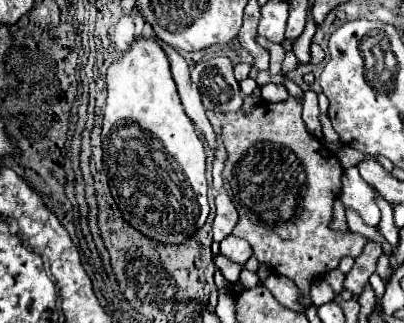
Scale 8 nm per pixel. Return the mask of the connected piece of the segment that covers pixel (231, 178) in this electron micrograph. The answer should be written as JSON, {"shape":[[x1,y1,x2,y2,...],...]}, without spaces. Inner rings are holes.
{"shape":[[288,97,280,103,262,101,250,113,226,113,220,137,224,141,228,161,224,165,222,177,224,191,228,193,228,197,240,213,240,221,232,233,246,239,252,245,252,253,260,263,268,265,276,275,294,281,300,293,300,303,304,307,310,307,312,283,324,277,328,271,336,269,342,257,360,255,368,239,358,233,334,233,328,229,328,221,332,217,332,203,340,193,340,177,344,171,336,155,324,143,308,135,300,113,302,101,296,97]]}

